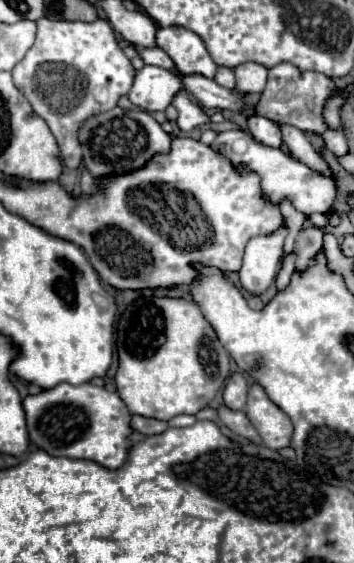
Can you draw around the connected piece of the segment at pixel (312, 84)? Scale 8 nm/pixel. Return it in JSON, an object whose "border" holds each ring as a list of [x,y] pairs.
{"border":[[[278,64],[268,70],[268,84],[262,92],[262,98],[258,100],[254,114],[266,116],[274,122],[286,122],[292,126],[298,126],[304,132],[320,134],[326,130],[326,124],[322,120],[322,106],[328,100],[328,96],[334,90],[334,82],[318,72],[302,72],[290,64]]]}

